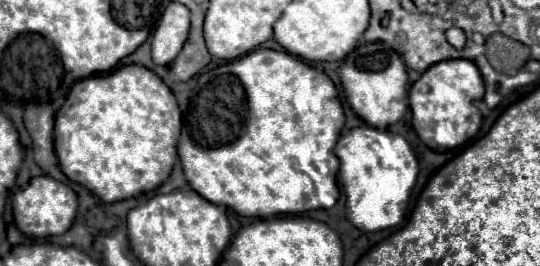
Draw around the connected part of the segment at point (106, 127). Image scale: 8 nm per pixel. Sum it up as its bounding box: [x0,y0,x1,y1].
[55,64,181,202]

